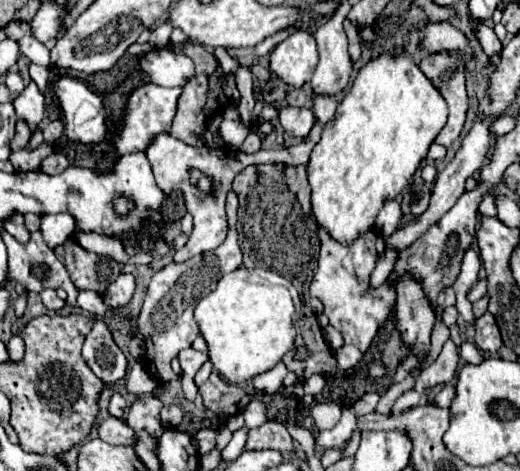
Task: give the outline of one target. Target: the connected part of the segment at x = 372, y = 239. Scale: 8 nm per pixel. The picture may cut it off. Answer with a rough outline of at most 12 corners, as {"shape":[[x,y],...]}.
{"shape":[[374,228],[348,246],[318,230],[310,294],[330,326],[366,352],[396,304],[370,286],[384,248]]}

